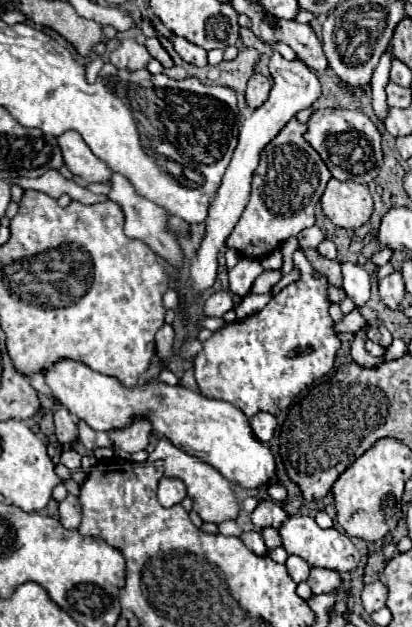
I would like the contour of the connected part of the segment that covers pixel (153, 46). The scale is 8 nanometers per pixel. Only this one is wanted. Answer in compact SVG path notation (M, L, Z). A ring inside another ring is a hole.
M154 37L154 39L146 39L146 49L148 49L148 53L154 57L154 59L158 59L160 63L162 63L162 67L164 69L168 69L168 67L172 67L174 63L172 63L172 59L170 59L170 55L164 51L164 47L160 45L160 41Z

